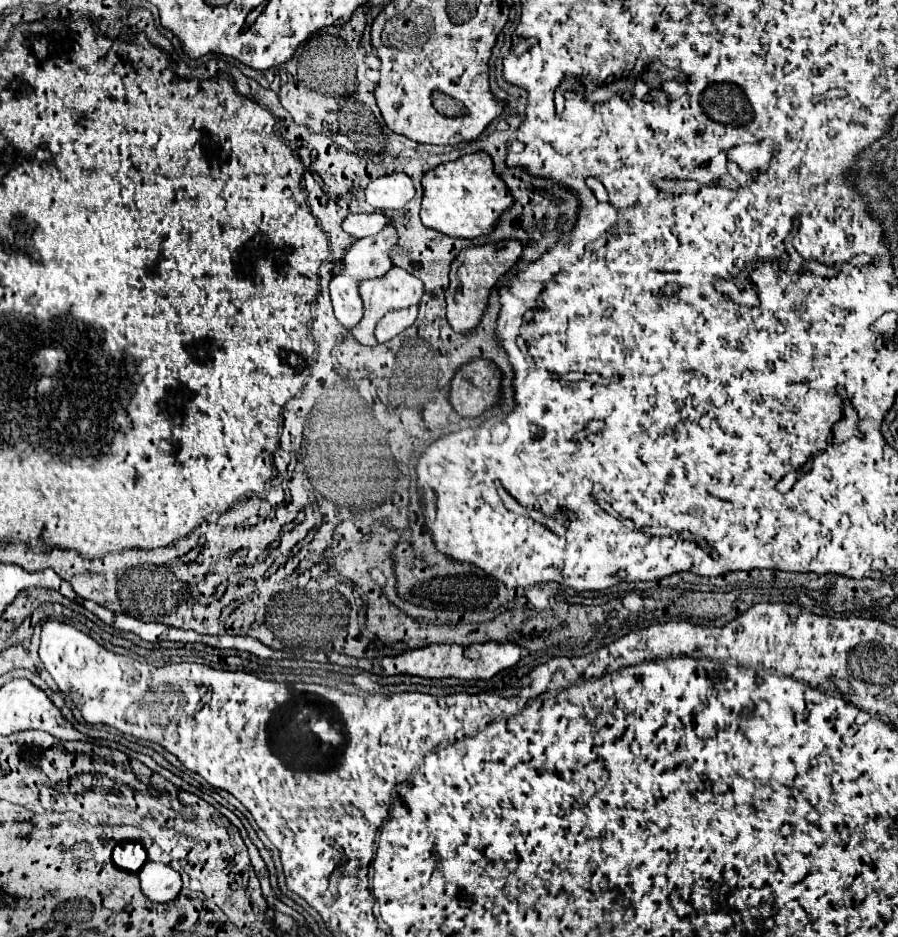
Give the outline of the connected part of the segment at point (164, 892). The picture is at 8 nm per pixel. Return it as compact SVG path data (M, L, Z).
M147 861L147 865L139 869L139 881L141 881L143 893L155 903L173 901L181 891L179 873L155 861Z

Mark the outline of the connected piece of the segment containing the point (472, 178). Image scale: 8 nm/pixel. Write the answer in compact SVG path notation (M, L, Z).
M485 151L441 163L423 175L421 221L451 237L479 237L487 235L497 223L499 215L513 205L513 197L503 185L503 179L493 173L493 161Z

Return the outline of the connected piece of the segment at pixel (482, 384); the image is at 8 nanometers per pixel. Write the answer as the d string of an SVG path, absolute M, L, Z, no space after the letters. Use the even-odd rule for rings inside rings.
M475 359L451 379L449 403L461 417L477 417L499 401L501 373L495 363Z

